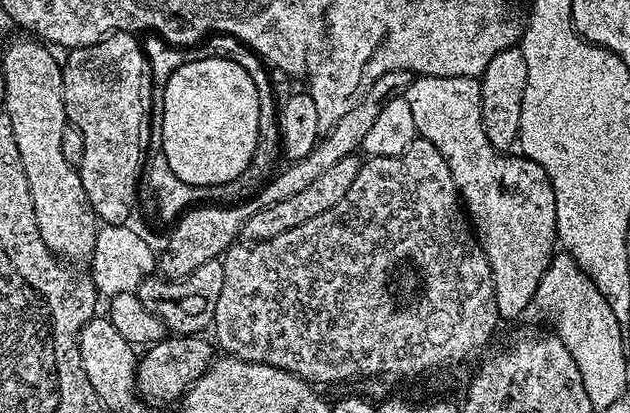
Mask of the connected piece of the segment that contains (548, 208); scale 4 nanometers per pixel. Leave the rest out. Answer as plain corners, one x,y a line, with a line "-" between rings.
417,75
404,96
407,103
411,103
417,136
433,144
435,151
447,159
447,167
451,167
451,179
457,188
457,195
463,202
477,242
481,244
481,250
487,255
487,263
491,267
498,318
519,316
528,305
534,304
533,296
539,287
539,279
543,279
543,271
547,271
559,245
555,223
555,191
551,187
551,179
547,179
547,171
524,155
509,157
513,155
491,147
483,131
481,82
478,78

